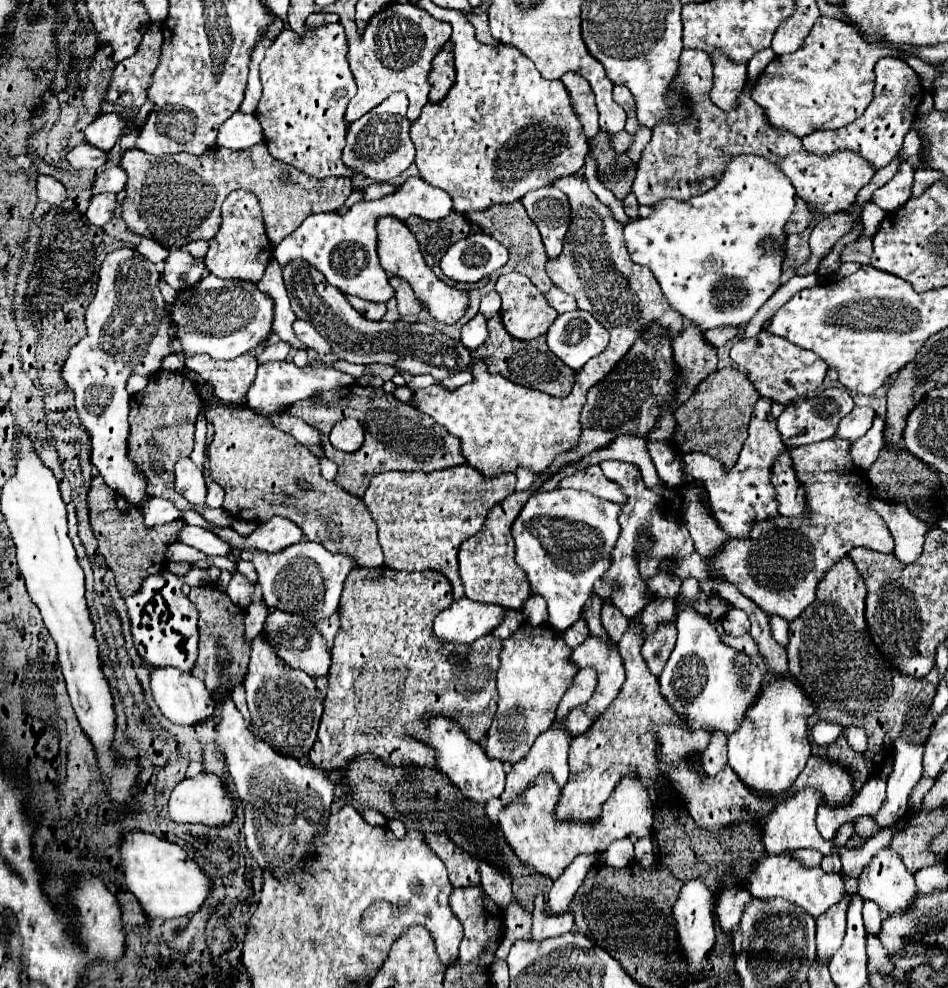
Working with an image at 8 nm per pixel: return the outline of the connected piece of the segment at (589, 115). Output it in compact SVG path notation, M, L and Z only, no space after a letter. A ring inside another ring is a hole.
M565 74L563 84L567 92L571 94L571 104L573 110L585 130L587 138L593 138L599 132L599 122L597 122L597 106L595 106L595 94L589 86L587 80L583 80L579 74Z

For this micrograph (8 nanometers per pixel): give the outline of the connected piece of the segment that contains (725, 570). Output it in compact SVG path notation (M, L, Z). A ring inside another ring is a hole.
M829 438L789 450L799 480L807 486L809 518L777 516L759 522L751 530L749 540L729 540L711 560L703 560L693 552L689 558L677 562L675 574L681 580L687 576L695 576L697 580L725 576L769 616L777 614L785 620L793 620L813 602L817 582L823 574L855 546L893 552L895 542L887 524L875 510L865 506L867 498L871 498L869 480L861 468L853 466L849 446L851 442L847 440Z

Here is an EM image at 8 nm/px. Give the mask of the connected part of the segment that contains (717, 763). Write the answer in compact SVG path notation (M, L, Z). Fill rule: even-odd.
M713 730L709 746L703 752L703 768L707 776L715 776L723 768L723 746L727 746L727 736L719 734L719 730Z

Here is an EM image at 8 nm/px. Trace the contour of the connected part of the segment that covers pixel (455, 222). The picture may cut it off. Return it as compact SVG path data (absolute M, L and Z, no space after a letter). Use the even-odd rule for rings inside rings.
M451 212L447 218L441 218L439 222L423 222L421 218L409 216L405 220L405 224L415 234L415 238L417 238L419 246L421 246L421 254L425 256L427 266L441 280L445 280L445 274L439 268L441 256L457 240L467 238L471 234L471 222L467 220L467 216L463 216L459 212Z

